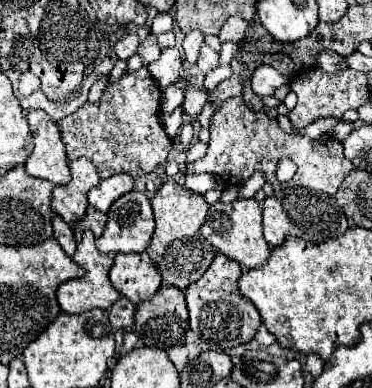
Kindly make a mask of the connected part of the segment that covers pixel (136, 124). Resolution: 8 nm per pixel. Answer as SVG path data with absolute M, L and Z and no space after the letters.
M147 67L123 75L117 83L105 89L99 103L93 105L87 101L57 123L67 147L67 161L89 157L99 169L101 179L117 173L131 173L131 177L151 173L157 165L165 163L171 151L171 139L159 119L159 101L159 87L151 79Z

